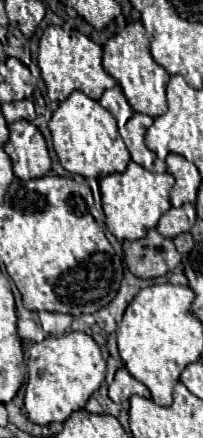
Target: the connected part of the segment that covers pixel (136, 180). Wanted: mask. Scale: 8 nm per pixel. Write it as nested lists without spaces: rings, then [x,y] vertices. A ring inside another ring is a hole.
[[[129,162],[127,170],[123,174],[109,174],[99,180],[101,196],[103,196],[103,210],[105,210],[105,222],[107,230],[117,236],[117,240],[137,240],[145,236],[151,228],[157,226],[159,218],[171,208],[169,192],[173,188],[175,180],[167,172],[153,174],[139,166],[137,162]]]

